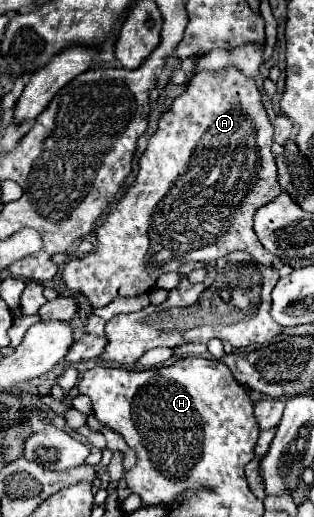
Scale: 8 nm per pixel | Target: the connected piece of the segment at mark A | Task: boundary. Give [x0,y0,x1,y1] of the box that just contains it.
[61,65,281,307]

